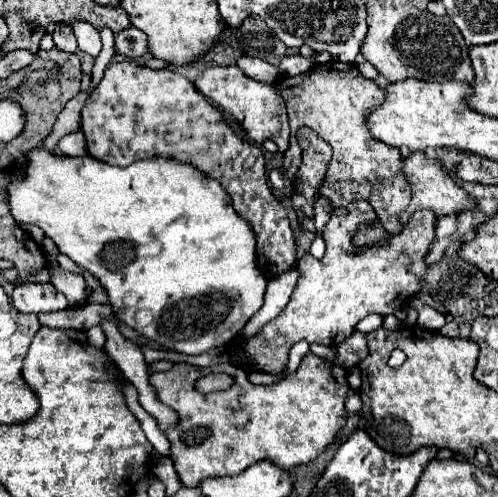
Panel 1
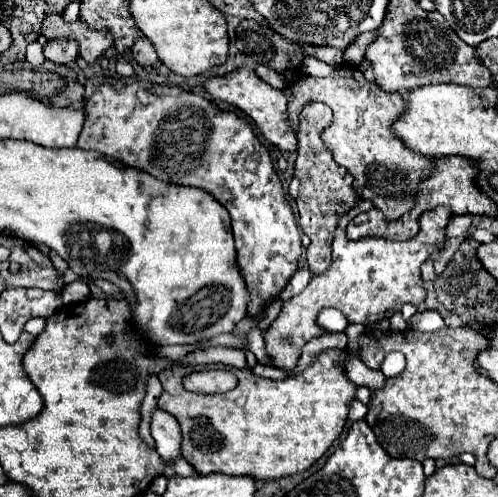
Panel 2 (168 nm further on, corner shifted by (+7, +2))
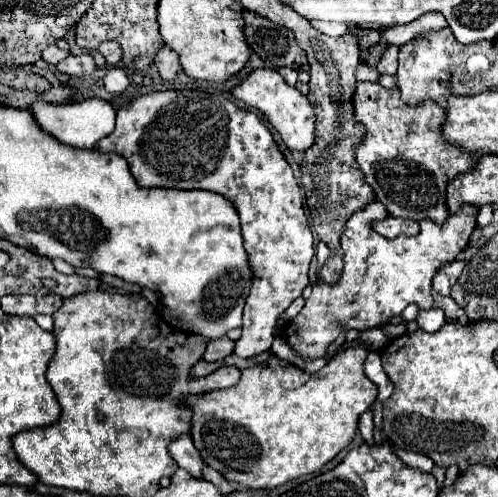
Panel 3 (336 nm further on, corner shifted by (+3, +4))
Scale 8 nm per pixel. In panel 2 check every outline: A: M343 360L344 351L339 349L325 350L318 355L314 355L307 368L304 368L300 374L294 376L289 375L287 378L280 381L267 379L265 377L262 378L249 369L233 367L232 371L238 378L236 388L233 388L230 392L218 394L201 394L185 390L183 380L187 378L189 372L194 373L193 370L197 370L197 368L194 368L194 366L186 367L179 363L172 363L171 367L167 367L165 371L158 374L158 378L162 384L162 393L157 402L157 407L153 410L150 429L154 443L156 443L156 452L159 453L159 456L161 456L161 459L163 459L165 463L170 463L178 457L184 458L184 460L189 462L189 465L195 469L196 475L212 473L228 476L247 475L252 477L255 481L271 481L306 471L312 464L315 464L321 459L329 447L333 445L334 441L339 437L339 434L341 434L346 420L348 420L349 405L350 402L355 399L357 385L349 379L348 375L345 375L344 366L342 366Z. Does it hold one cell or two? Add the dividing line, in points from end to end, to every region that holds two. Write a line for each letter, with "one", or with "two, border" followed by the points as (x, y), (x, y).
A: two, border (156, 408), (160, 407), (168, 411), (176, 419), (181, 434), (179, 448), (182, 456)

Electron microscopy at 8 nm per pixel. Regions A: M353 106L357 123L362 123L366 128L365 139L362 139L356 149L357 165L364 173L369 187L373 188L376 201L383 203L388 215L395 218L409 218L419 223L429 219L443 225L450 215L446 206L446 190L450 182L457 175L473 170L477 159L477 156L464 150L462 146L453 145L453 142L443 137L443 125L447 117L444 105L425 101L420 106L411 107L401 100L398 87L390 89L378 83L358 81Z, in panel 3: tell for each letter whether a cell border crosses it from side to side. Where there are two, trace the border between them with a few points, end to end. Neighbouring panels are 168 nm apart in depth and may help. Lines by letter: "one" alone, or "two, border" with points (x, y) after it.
A: one

